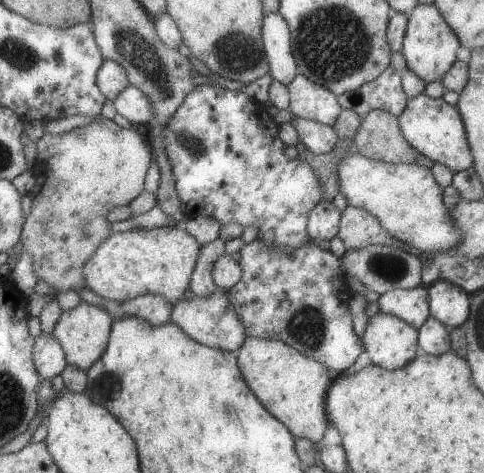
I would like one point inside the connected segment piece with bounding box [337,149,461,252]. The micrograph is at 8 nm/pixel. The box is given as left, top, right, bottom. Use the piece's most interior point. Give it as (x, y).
(406, 199)

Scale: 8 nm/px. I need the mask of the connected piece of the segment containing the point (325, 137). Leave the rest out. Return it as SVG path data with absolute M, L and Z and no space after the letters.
M295 117L291 123L297 130L299 141L315 155L334 150L339 142L334 127L302 117Z

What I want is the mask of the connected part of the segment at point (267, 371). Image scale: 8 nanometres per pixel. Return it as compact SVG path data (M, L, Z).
M246 337L237 352L237 361L250 390L258 397L266 410L285 424L296 439L308 439L319 445L328 426L326 393L334 381L328 375L329 369L285 342L258 337Z

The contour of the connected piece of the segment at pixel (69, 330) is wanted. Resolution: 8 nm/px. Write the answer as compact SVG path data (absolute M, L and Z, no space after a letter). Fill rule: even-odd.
M82 301L73 309L62 311L52 335L62 345L68 365L87 371L106 350L113 321L106 309L88 304L86 301Z

